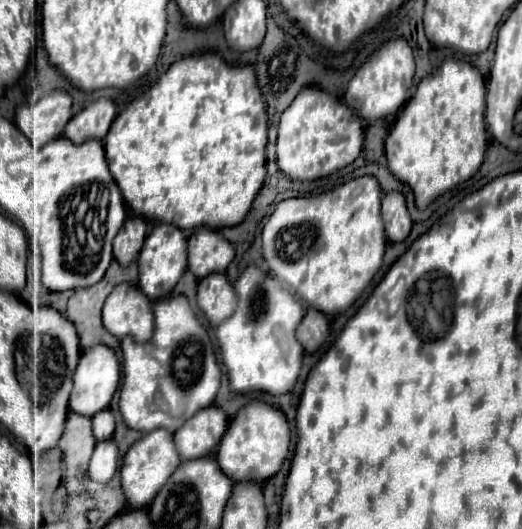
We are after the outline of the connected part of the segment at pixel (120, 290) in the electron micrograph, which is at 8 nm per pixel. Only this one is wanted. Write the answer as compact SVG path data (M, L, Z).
M118 285L106 299L102 321L116 339L132 337L134 341L146 343L154 331L152 301L136 287Z

